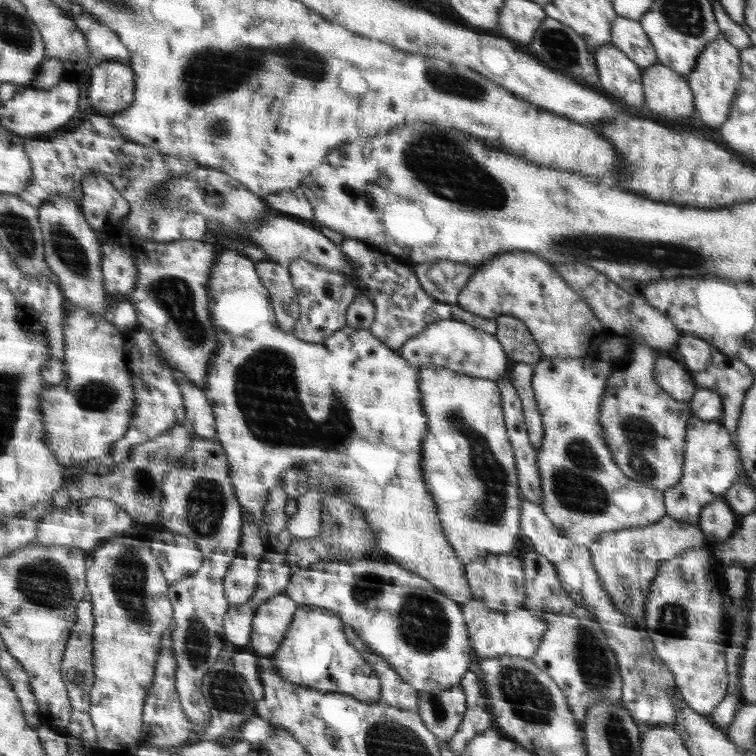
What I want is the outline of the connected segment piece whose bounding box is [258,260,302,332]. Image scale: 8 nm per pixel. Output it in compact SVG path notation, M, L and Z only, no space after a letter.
M272 260L260 262L258 272L263 286L270 294L279 328L292 332L302 313L299 310L298 293L291 280L290 269Z

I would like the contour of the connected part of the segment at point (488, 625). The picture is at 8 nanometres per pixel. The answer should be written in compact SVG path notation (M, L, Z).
M475 599L461 605L464 619L467 620L468 633L472 637L472 647L476 649L476 656L483 659L504 655L531 658L536 655L544 632L548 630L546 621L540 615L528 610L526 604L516 611L506 611L505 613L487 610L482 601Z

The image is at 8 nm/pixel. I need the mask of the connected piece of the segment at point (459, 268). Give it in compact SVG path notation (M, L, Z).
M448 259L411 265L423 292L437 302L458 304L460 292L467 287L479 265L468 265Z

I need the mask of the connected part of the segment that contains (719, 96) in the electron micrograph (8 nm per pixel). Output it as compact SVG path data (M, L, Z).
M722 33L704 47L696 61L692 73L688 75L688 84L695 94L695 105L698 116L710 128L718 128L731 114L732 101L738 94L742 74L740 72L740 50L730 43Z

